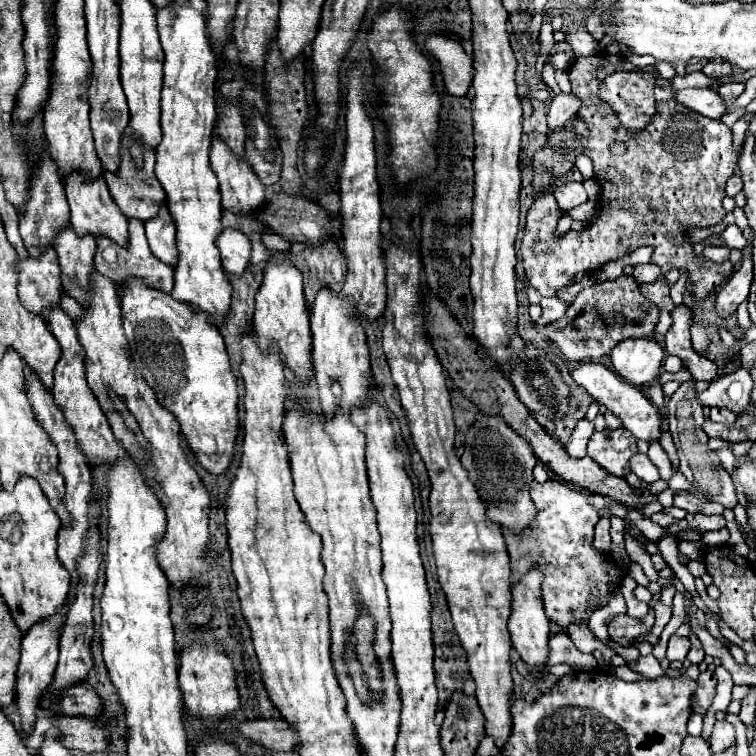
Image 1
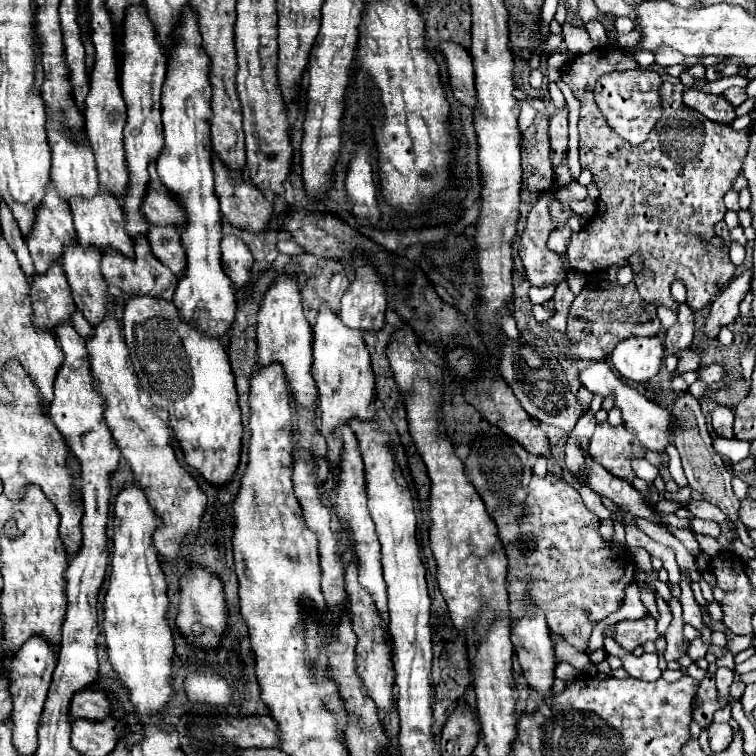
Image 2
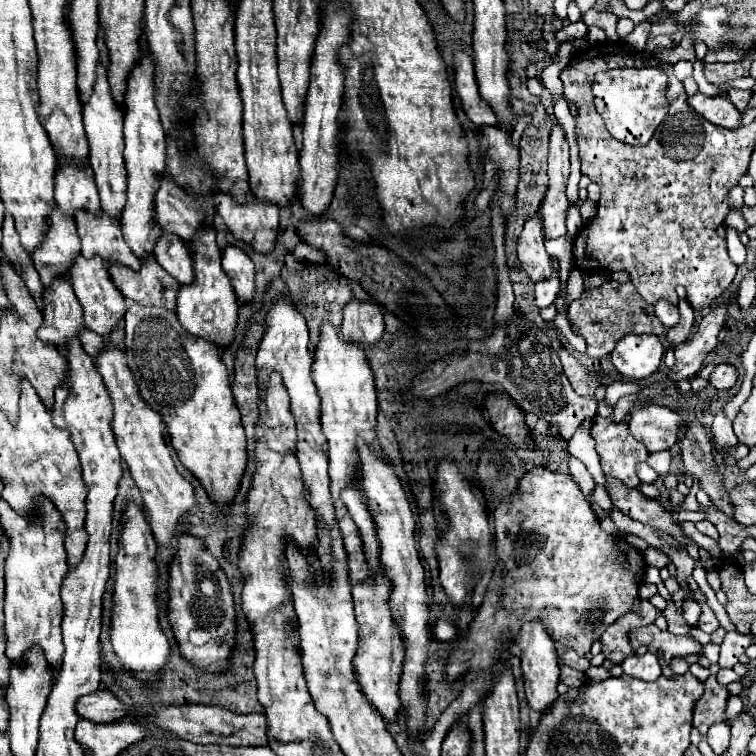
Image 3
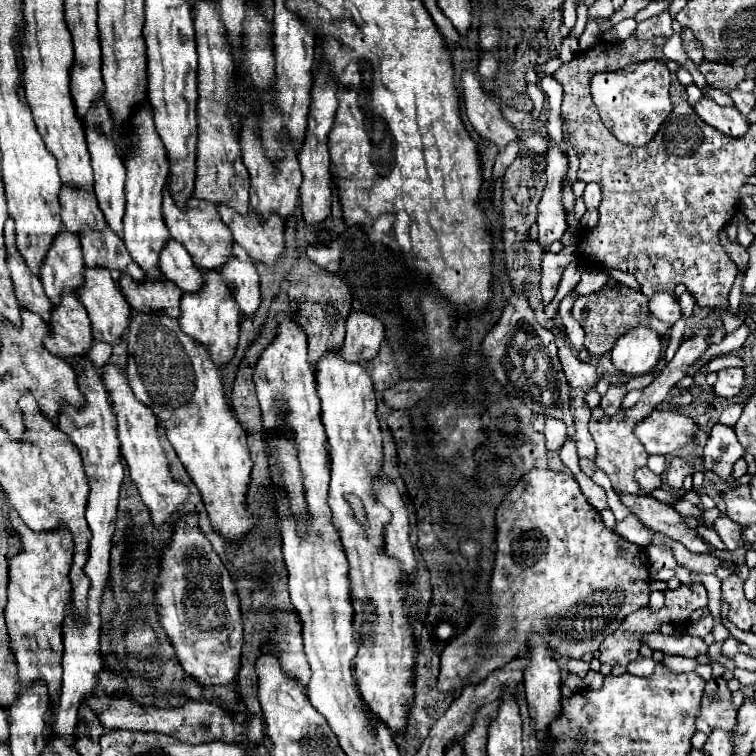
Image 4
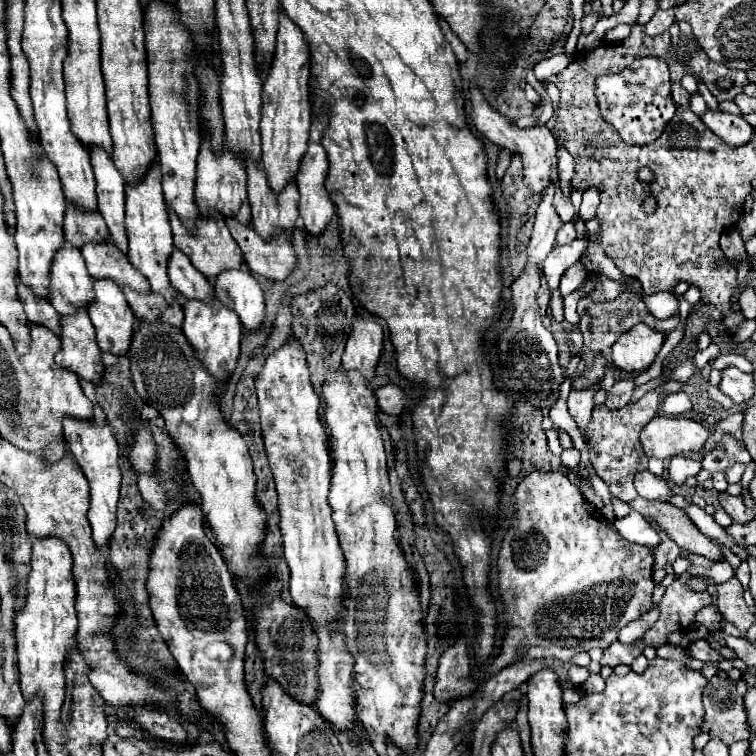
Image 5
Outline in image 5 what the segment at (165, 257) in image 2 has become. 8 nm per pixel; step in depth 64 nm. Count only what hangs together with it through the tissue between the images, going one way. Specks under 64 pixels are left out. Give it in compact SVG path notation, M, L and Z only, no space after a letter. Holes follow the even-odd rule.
M172 250L172 256L168 256L168 278L172 288L176 288L182 296L188 300L212 300L212 282L204 278L190 262L188 256L184 256L180 250Z

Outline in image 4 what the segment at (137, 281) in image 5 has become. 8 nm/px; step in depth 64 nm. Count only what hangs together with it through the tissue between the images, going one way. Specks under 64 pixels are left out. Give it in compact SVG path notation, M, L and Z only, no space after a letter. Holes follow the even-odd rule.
M108 226L102 232L88 230L84 228L80 234L82 242L82 252L84 252L84 262L88 266L104 266L108 270L116 272L126 272L136 280L142 280L146 274L132 262L132 256L128 254L124 240L116 236Z

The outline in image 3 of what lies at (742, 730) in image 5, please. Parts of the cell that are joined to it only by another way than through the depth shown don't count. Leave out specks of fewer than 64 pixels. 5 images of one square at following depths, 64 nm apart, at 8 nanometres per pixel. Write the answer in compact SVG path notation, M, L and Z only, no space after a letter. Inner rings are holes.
M710 676L704 682L704 694L694 708L694 726L704 736L708 728L716 722L724 722L724 708L728 700L728 690L716 682L716 676Z

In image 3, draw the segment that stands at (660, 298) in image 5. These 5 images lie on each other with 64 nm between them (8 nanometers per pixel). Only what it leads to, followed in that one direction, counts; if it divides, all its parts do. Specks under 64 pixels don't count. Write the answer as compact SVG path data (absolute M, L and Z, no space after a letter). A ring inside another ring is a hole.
M660 300L660 302L654 306L654 310L656 310L658 320L660 320L666 328L674 326L674 324L680 320L678 308L676 308L676 306L670 306L670 302L666 302L666 300Z

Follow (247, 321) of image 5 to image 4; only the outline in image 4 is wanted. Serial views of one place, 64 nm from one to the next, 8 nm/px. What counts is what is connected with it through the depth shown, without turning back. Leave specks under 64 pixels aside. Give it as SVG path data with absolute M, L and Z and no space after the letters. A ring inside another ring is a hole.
M232 256L220 270L224 282L232 288L230 294L238 302L244 316L252 316L260 304L260 280L254 264L242 264L238 256Z

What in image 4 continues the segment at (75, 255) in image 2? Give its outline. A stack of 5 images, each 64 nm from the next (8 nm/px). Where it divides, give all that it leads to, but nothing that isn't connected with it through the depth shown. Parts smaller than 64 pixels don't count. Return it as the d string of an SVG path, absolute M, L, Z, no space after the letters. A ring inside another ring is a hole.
M84 266L84 280L78 286L76 294L78 294L80 302L84 304L84 308L88 312L90 326L92 326L92 336L96 340L102 340L102 342L108 342L108 344L120 342L120 336L124 334L124 330L128 326L128 320L130 320L130 306L128 306L126 298L122 296L118 284L114 282L110 270L96 268L96 266L94 268Z

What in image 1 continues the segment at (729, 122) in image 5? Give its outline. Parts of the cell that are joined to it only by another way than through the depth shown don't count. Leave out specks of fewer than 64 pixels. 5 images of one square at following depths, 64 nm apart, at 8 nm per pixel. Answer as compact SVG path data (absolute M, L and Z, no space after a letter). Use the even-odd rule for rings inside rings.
M684 88L676 92L676 102L688 106L690 110L708 116L708 118L720 118L726 112L726 102L708 88Z

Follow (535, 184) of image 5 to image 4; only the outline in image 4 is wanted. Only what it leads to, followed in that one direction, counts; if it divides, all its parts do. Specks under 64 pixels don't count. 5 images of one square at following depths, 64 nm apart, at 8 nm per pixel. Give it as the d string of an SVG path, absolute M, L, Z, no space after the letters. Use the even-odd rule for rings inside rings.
M464 70L464 72L462 72L462 78L460 78L460 84L462 84L462 96L464 96L464 106L466 106L466 116L468 116L470 124L474 126L474 130L476 130L484 140L494 142L498 148L504 148L504 146L510 144L512 140L522 140L528 150L532 150L532 152L536 152L536 154L546 152L548 146L546 146L544 136L542 136L540 132L534 132L534 130L516 130L516 128L502 116L496 98L490 98L490 96L484 92L484 88L482 88L482 84L480 84L480 80L476 78L474 72Z

